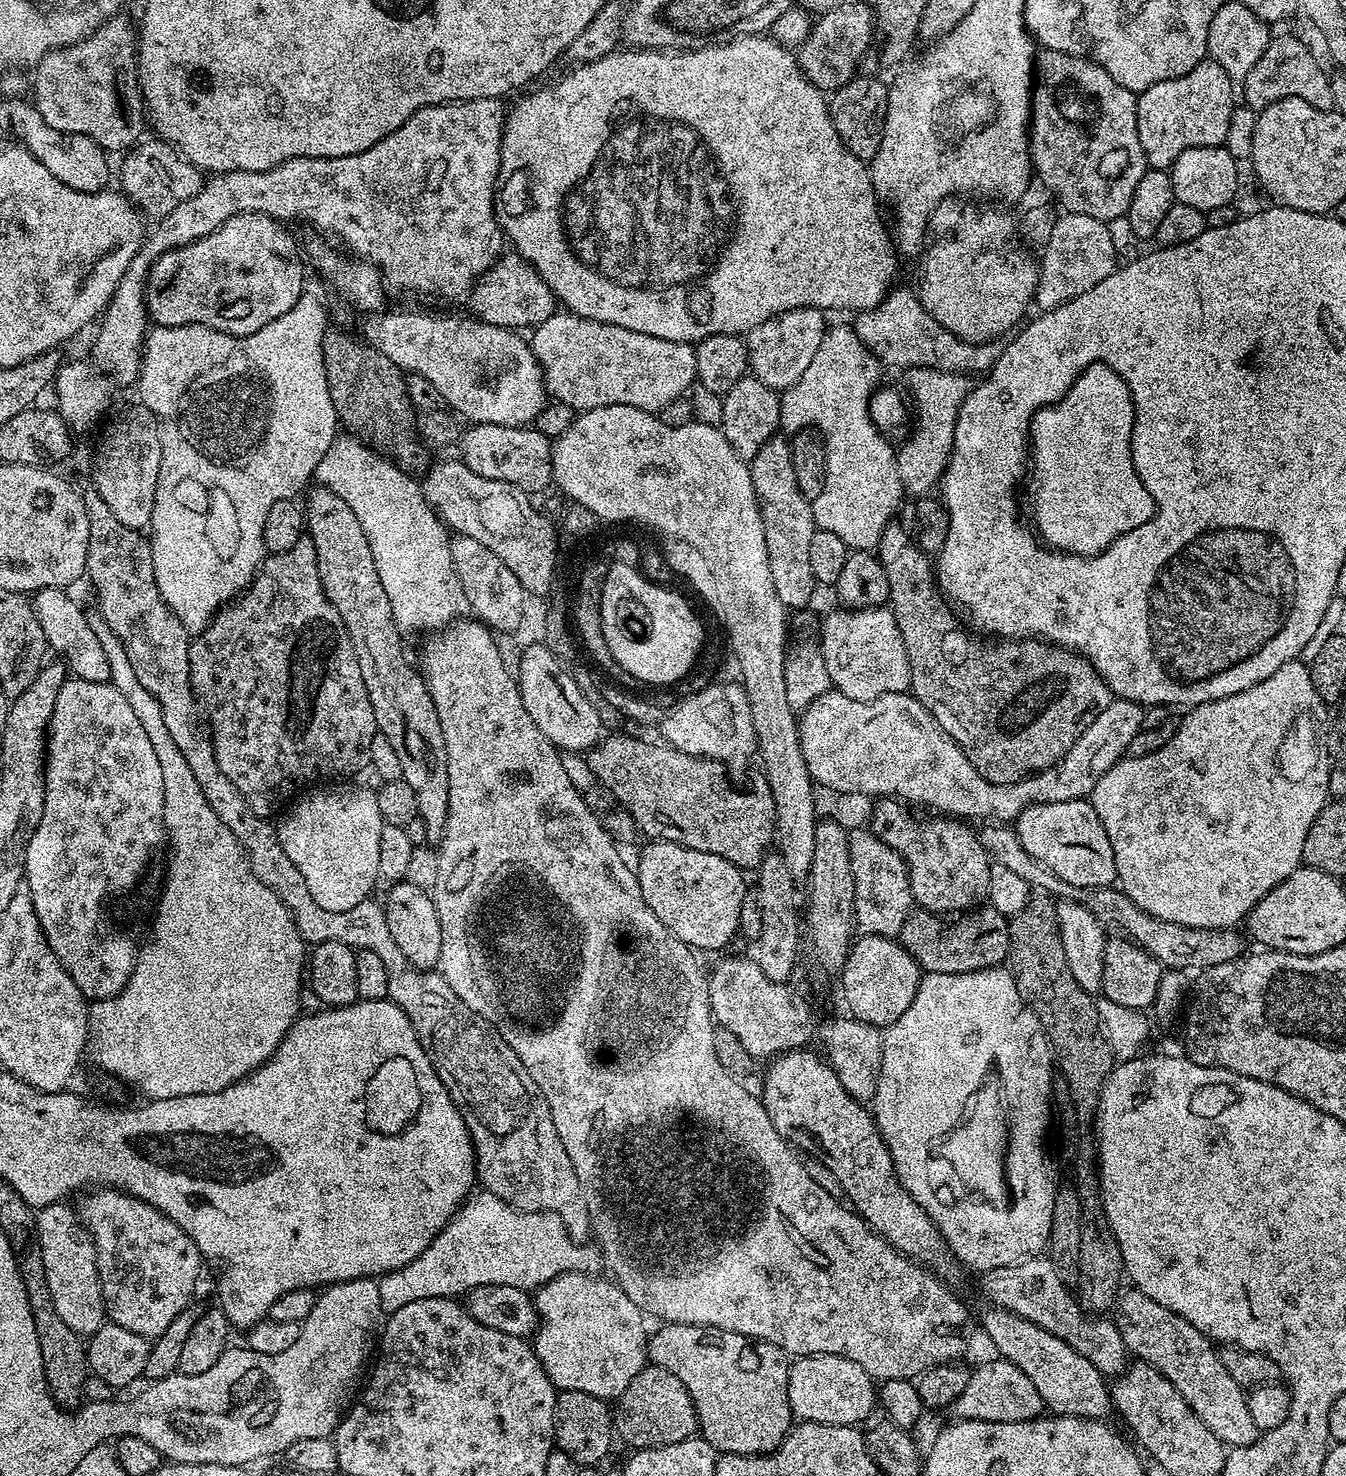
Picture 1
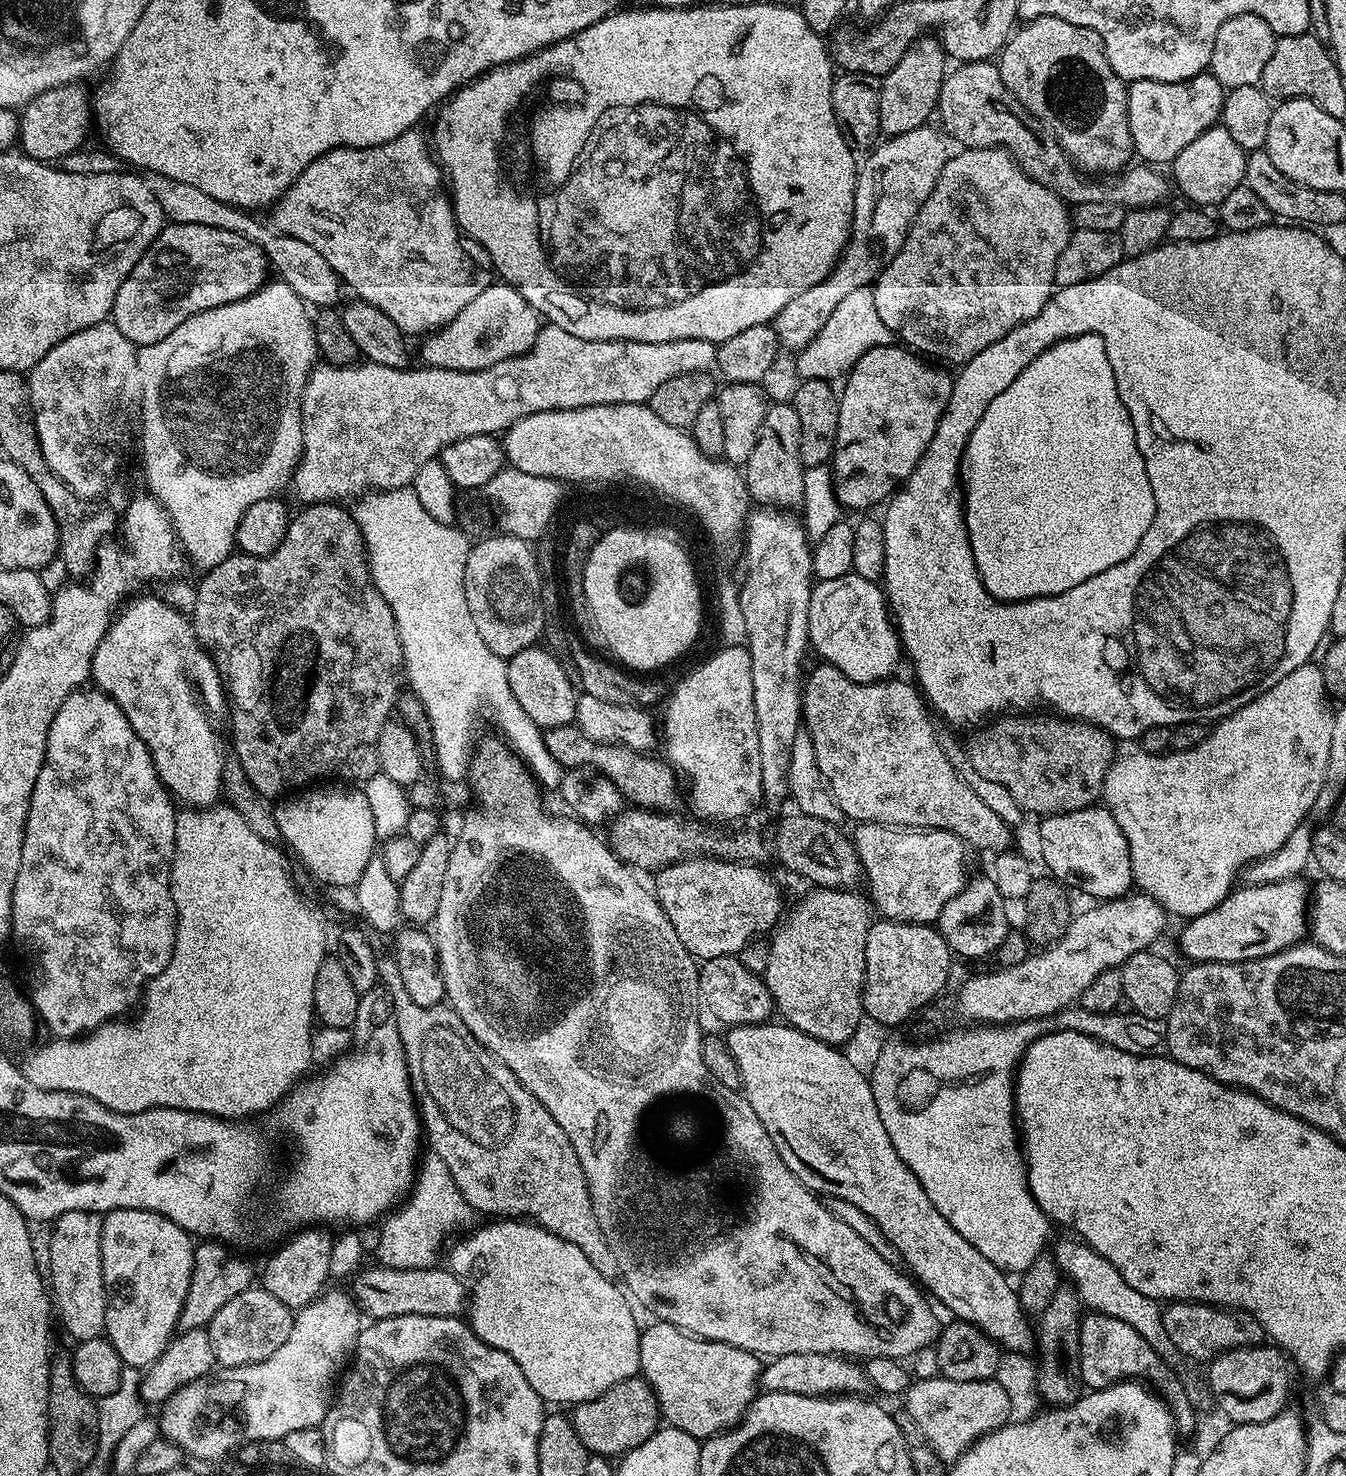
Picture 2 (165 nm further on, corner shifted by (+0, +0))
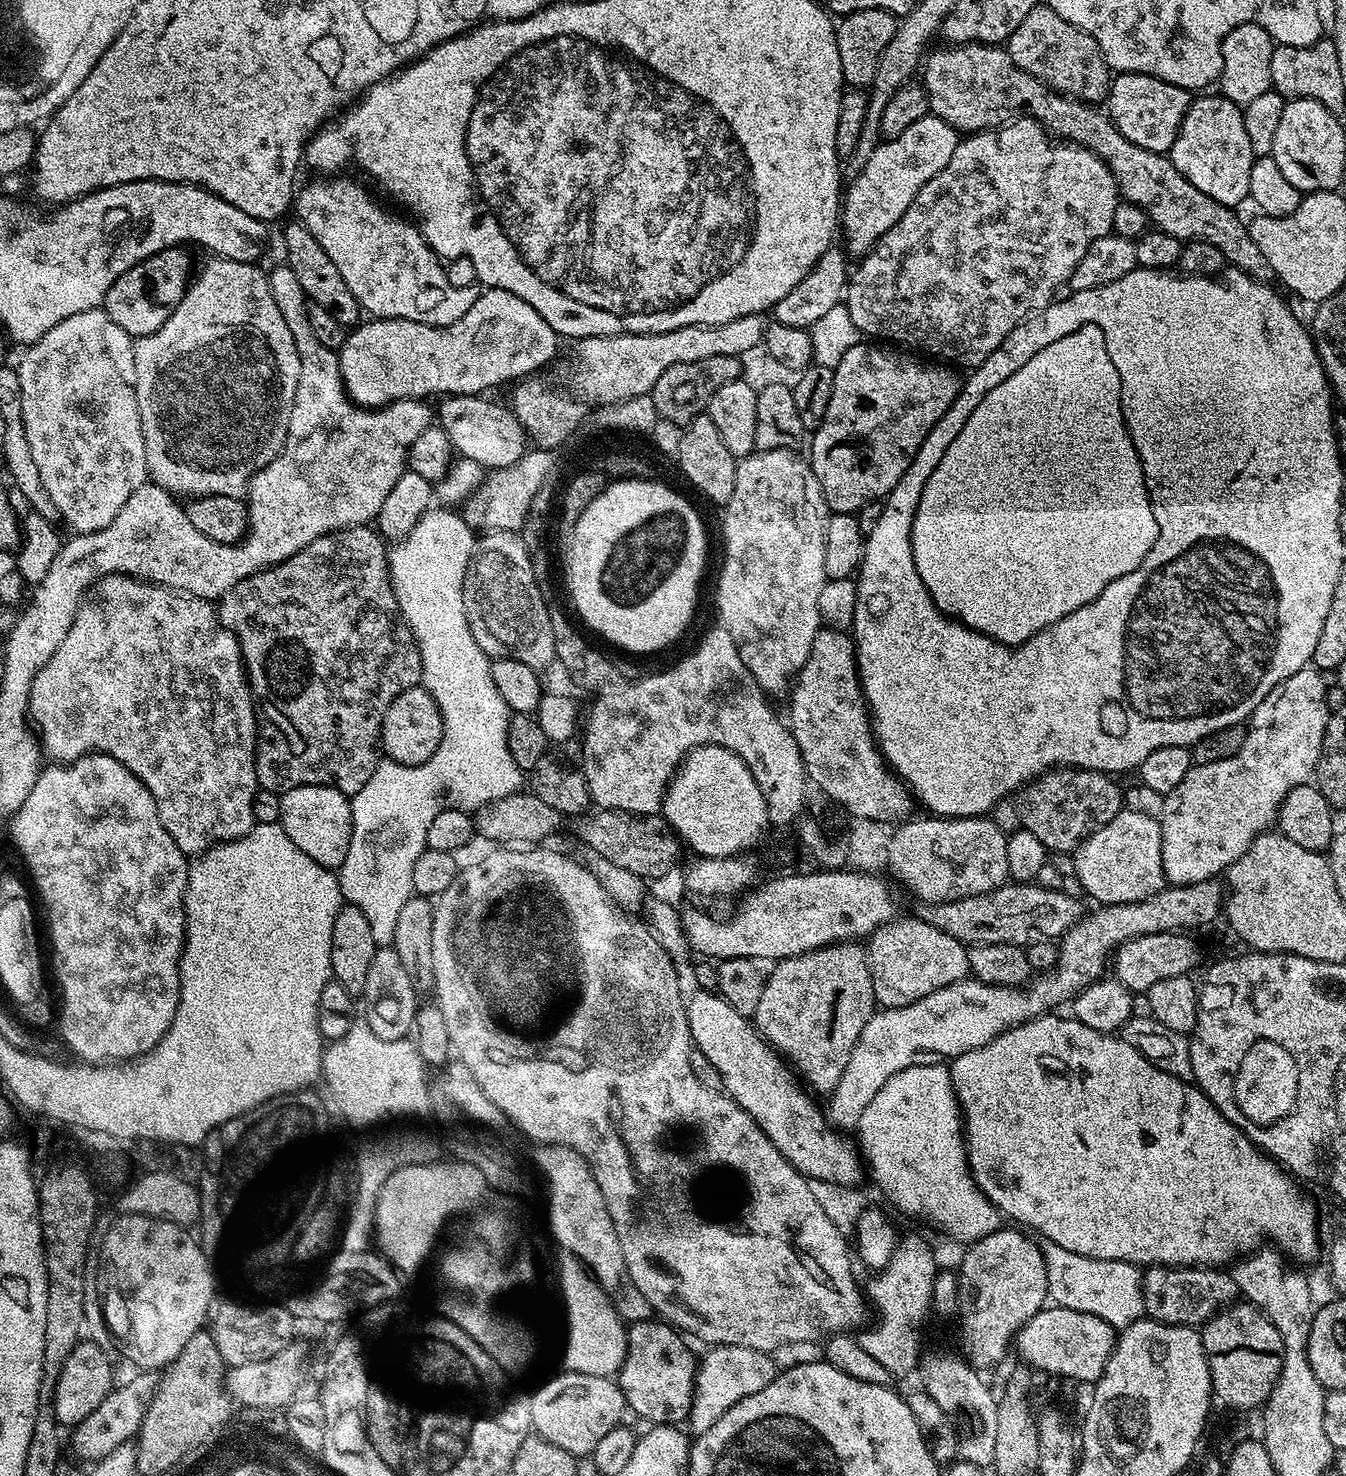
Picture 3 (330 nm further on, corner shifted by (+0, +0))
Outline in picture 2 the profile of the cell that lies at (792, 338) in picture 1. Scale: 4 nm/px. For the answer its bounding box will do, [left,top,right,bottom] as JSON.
[774,126,950,349]

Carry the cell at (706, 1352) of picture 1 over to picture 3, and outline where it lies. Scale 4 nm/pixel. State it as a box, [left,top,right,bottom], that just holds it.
[618,1318,697,1426]

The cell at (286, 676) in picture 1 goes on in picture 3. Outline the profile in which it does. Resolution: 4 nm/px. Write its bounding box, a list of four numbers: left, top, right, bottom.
[218,526,422,798]

